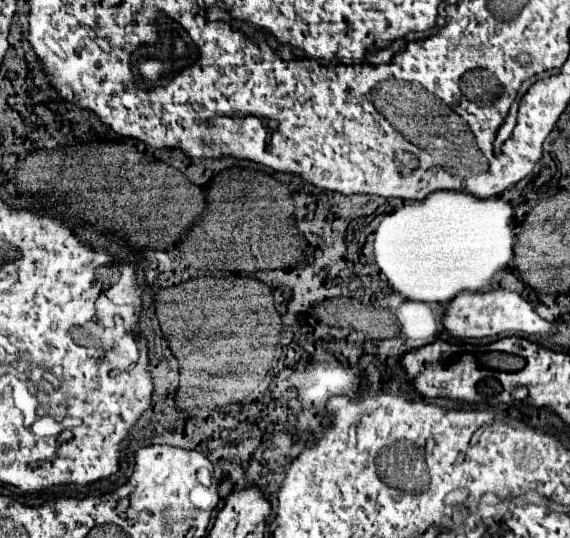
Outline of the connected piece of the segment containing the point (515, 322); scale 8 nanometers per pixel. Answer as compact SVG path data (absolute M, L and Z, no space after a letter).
M510 290L488 292L462 292L458 294L444 314L446 330L456 338L484 338L500 332L526 332L550 336L550 322L542 320L530 302Z

